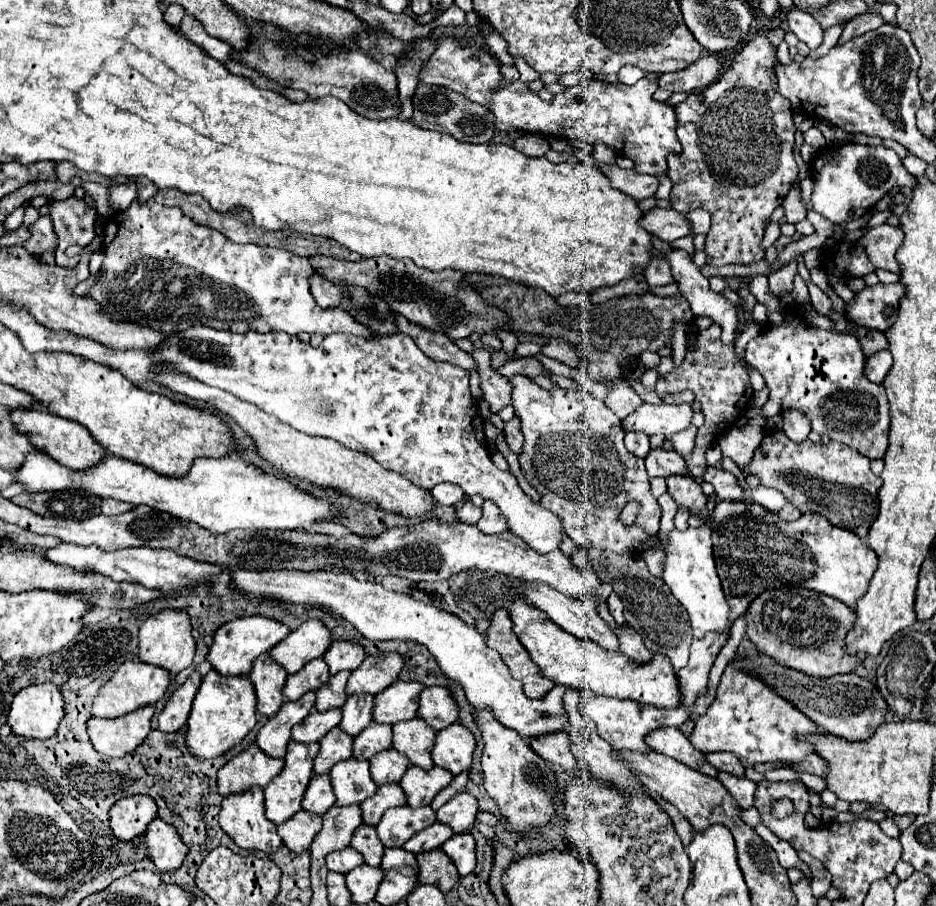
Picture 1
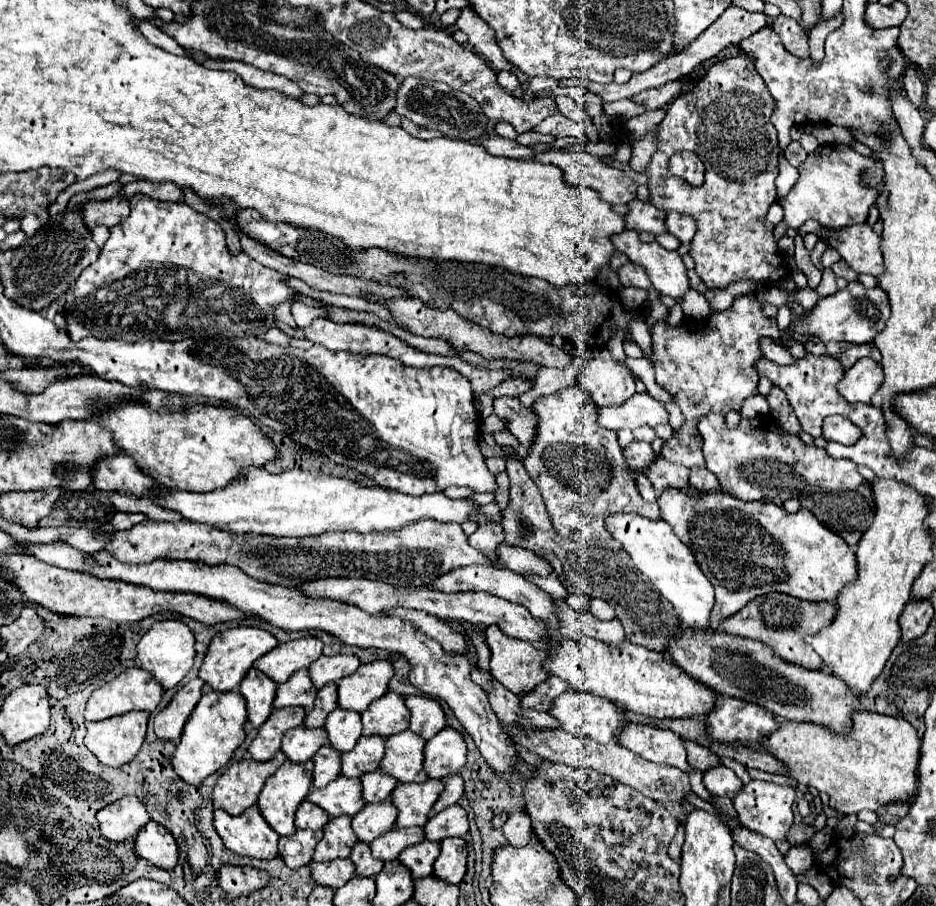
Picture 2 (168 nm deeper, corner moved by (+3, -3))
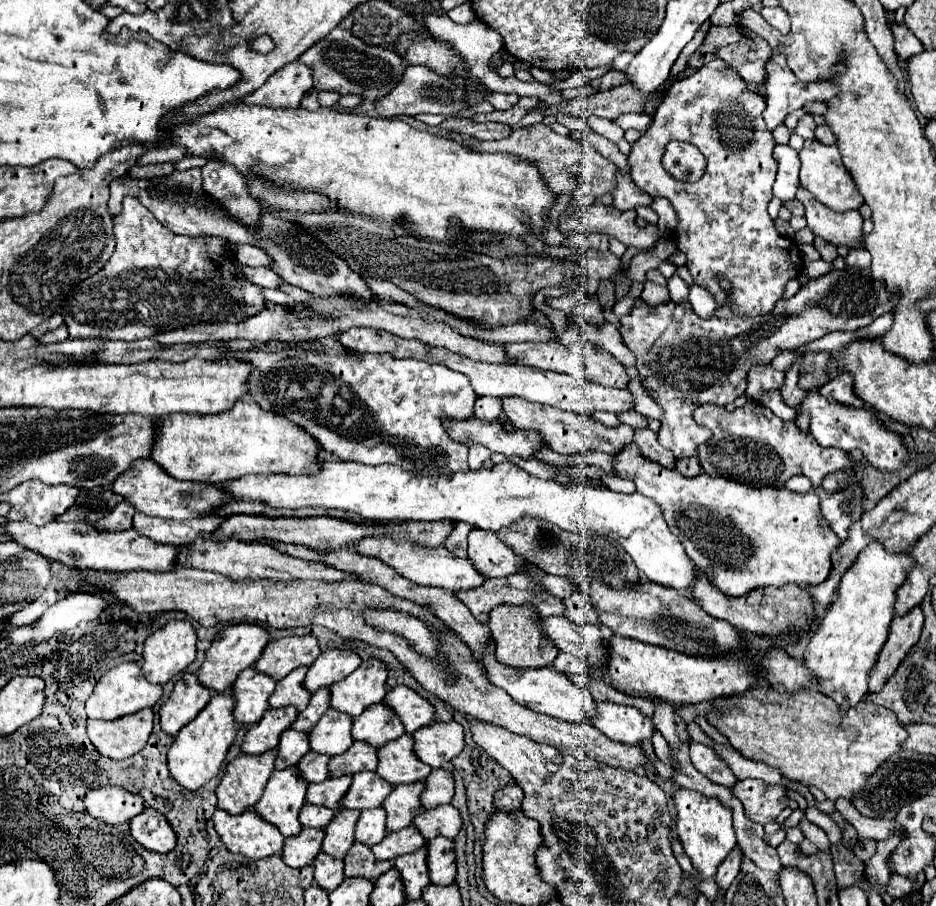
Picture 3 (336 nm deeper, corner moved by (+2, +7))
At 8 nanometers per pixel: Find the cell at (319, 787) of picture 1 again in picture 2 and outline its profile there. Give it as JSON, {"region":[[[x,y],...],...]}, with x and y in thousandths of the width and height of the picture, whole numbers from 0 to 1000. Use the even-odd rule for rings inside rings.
{"region":[[[324,883],[317,898],[315,898],[315,912],[317,914],[343,916],[349,907],[351,907],[351,898],[347,898],[341,890],[332,887],[330,883]]]}

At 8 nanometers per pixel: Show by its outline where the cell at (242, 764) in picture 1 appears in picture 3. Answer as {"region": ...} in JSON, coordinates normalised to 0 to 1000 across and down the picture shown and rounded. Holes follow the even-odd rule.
{"region":[[[293,826],[278,834],[259,832],[248,839],[231,870],[233,892],[246,898],[259,898],[259,894],[267,894],[278,883],[282,868],[293,852],[295,834],[297,828]]]}

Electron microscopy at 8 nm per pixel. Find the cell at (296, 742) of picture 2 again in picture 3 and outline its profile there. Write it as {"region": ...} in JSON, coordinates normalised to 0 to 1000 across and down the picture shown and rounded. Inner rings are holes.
{"region":[[[308,804],[299,812],[299,823],[297,823],[297,837],[295,837],[295,848],[303,850],[308,845],[316,845],[327,830],[331,830],[331,815],[327,808],[318,808],[314,804]]]}

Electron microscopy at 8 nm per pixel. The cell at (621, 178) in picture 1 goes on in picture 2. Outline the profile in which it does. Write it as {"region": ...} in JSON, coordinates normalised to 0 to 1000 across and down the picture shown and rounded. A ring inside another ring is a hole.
{"region":[[[584,166],[584,168],[574,170],[574,174],[567,174],[567,177],[574,177],[578,181],[591,181],[591,183],[599,185],[604,203],[608,203],[612,208],[625,205],[625,208],[638,210],[638,214],[642,214],[644,223],[649,223],[649,225],[670,225],[670,223],[678,221],[681,203],[674,196],[670,196],[663,188],[649,183],[646,179],[642,179],[638,172],[634,172],[629,168],[623,168],[623,166],[612,166],[612,168],[608,168],[608,166]]]}

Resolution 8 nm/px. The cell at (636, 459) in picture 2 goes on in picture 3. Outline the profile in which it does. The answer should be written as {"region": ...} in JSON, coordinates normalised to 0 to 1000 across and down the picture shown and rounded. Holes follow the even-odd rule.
{"region":[[[551,437],[536,439],[536,455],[538,459],[549,468],[553,475],[573,475],[579,481],[579,488],[598,501],[624,501],[628,497],[641,497],[650,501],[662,499],[669,490],[675,488],[677,483],[677,472],[662,468],[660,472],[650,472],[641,468],[639,464],[613,455],[603,455],[585,446],[575,446],[575,444],[564,444],[556,442]]]}

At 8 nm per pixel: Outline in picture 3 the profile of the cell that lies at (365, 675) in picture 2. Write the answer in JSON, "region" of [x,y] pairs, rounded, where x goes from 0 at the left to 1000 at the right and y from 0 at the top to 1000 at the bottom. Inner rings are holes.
{"region":[[[395,726],[387,731],[374,746],[353,757],[355,779],[374,790],[382,790],[400,775],[408,775],[412,768],[412,735],[408,728]]]}

